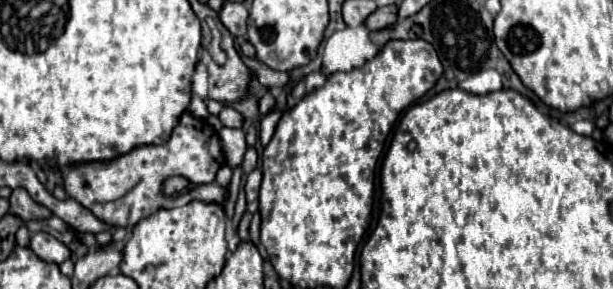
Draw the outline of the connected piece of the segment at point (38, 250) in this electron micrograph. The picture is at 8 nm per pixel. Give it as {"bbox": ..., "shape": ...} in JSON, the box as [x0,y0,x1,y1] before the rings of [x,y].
{"bbox":[30,231,70,265],"shape":[[[44,231],[32,235],[30,249],[40,259],[44,259],[48,263],[58,263],[60,265],[62,261],[66,261],[70,257],[70,249],[64,243],[60,243],[56,237],[52,237],[50,233],[44,233]]]}

